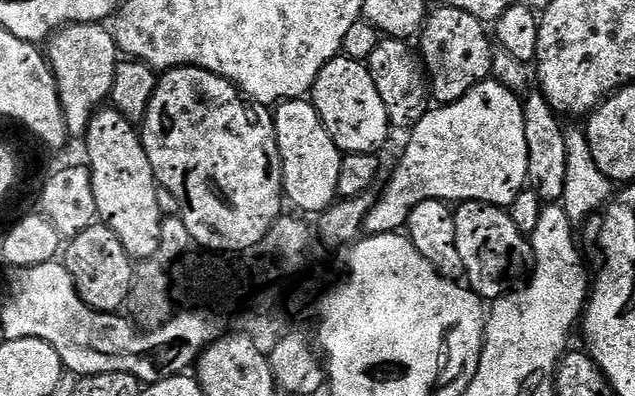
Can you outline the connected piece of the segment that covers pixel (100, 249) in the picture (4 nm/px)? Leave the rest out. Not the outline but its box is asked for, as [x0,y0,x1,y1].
[63,223,135,313]

